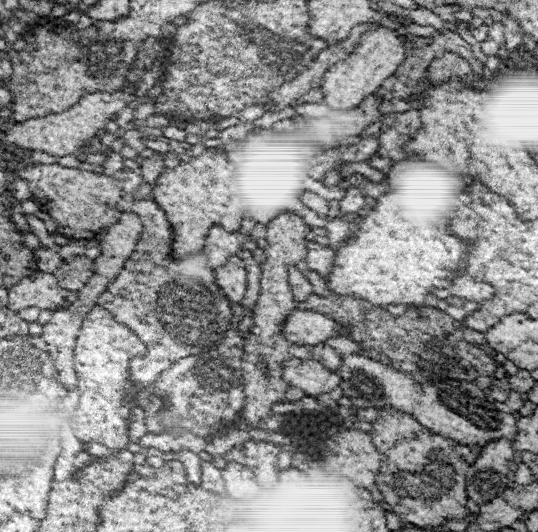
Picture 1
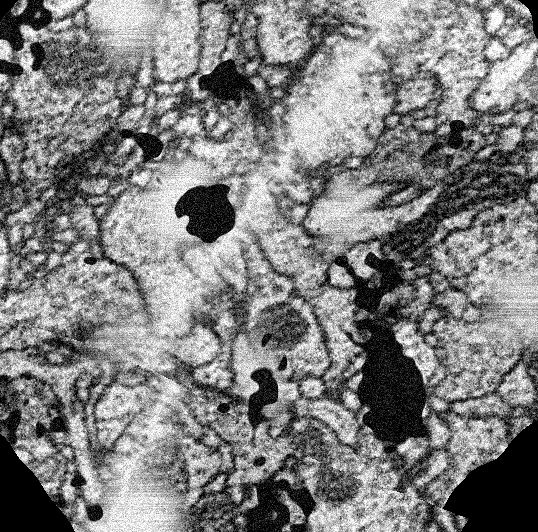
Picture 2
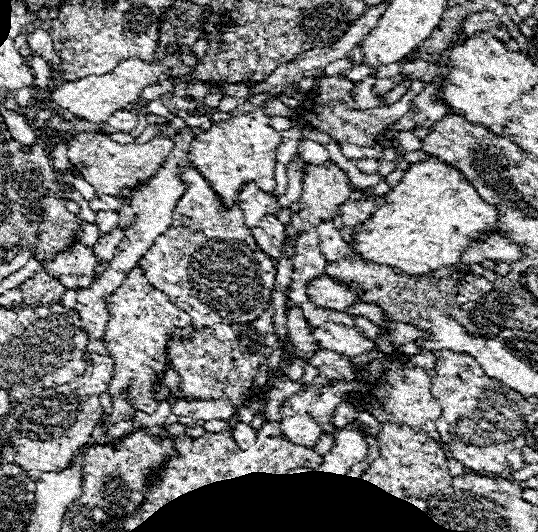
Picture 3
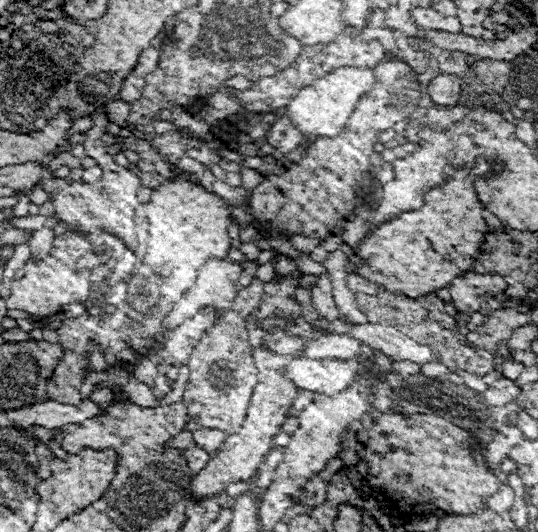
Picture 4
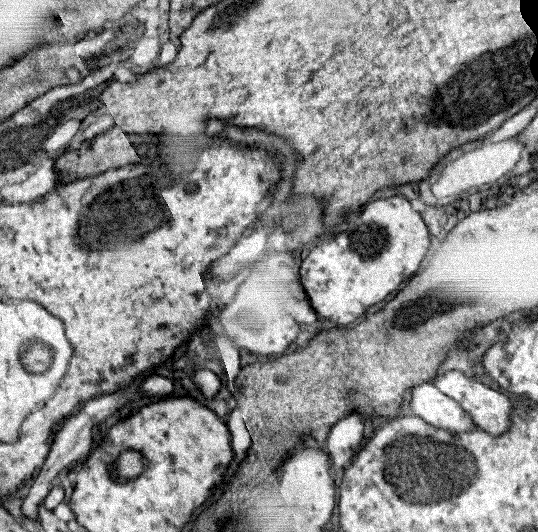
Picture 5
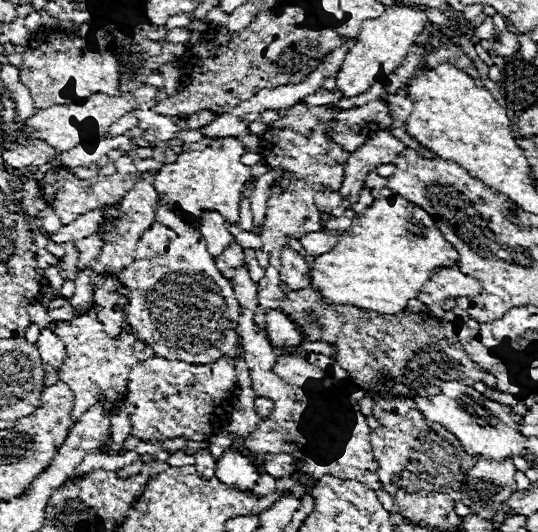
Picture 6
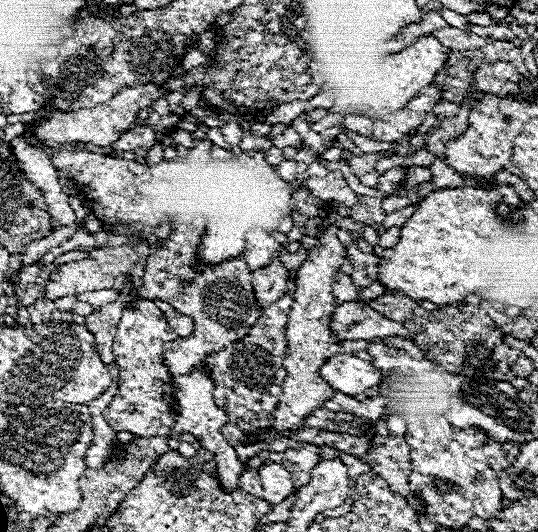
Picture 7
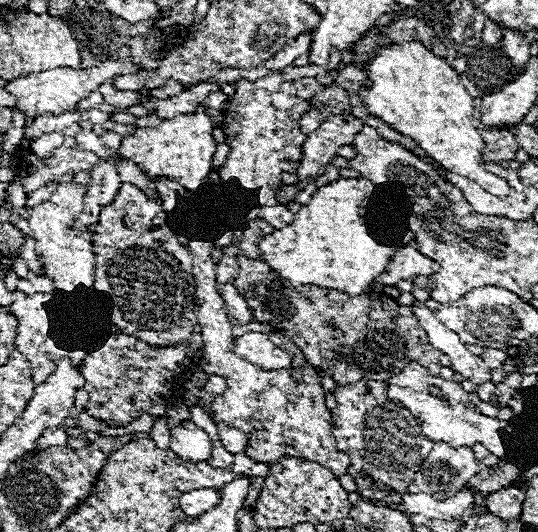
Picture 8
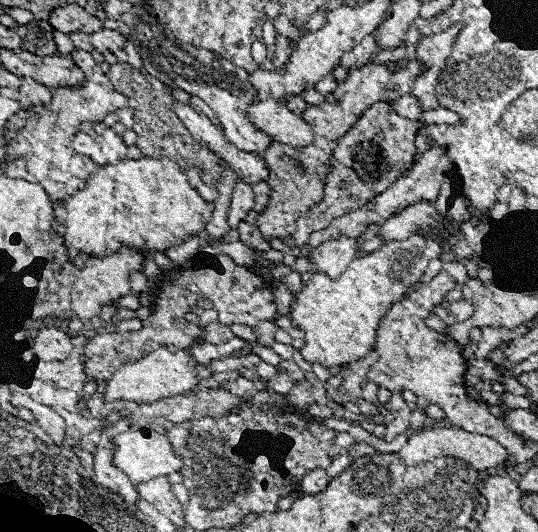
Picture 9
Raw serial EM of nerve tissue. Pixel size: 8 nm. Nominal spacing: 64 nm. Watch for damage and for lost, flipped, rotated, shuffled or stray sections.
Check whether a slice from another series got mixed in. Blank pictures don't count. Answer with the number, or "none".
5

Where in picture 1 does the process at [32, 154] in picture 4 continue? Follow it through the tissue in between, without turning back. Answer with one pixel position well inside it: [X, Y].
[60, 134]

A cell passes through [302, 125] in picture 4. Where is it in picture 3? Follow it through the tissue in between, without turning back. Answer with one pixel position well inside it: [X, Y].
[415, 12]

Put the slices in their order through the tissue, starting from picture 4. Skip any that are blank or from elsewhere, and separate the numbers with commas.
4, 9, 2, 7, 1, 3, 6, 8

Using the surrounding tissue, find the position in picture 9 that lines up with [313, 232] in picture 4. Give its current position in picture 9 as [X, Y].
[229, 258]

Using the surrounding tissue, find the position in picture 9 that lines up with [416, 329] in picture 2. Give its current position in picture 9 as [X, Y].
[313, 40]

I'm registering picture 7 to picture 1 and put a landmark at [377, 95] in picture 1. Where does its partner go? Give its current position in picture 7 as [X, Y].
[424, 94]

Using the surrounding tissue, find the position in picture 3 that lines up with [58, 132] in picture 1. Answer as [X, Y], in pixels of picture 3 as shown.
[93, 99]

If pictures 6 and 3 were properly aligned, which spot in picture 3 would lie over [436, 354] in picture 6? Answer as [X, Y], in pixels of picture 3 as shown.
[495, 301]

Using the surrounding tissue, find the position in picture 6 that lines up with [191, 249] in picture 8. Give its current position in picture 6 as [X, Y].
[230, 273]

